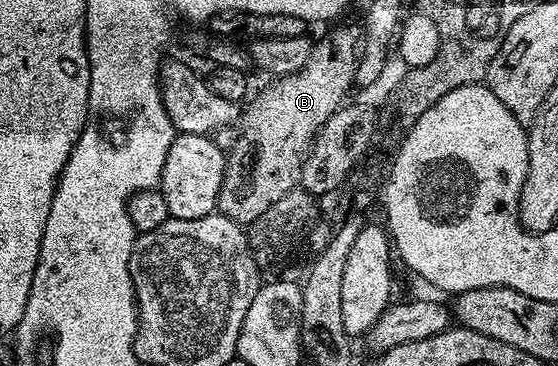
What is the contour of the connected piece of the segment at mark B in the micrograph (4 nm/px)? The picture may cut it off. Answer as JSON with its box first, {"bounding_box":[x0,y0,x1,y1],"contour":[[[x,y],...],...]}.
{"bounding_box":[218,29,361,227],"contour":[[[344,29],[330,30],[328,37],[322,38],[320,42],[317,40],[313,44],[310,59],[302,68],[285,77],[269,80],[267,82],[269,85],[256,98],[253,96],[243,106],[236,142],[226,153],[224,178],[218,195],[219,212],[230,220],[237,221],[241,227],[248,227],[251,221],[259,222],[272,205],[278,203],[278,199],[282,199],[300,185],[300,171],[312,151],[312,144],[320,128],[349,100],[348,92],[356,85],[361,41],[359,32],[347,33]]]}

